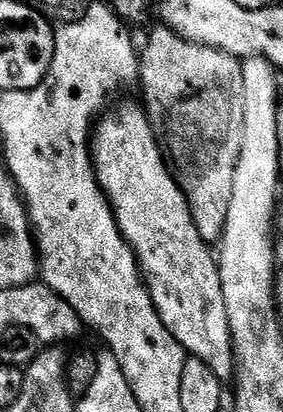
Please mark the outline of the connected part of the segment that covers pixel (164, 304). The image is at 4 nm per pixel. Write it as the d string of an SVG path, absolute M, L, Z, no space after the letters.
M125 102L111 110L96 123L91 134L93 171L97 174L97 183L101 185L105 199L113 208L121 235L125 237L127 244L133 249L133 255L137 257L141 277L145 279L145 286L149 289L151 300L167 332L175 336L186 355L203 360L203 364L207 364L207 368L211 368L215 376L223 380L232 379L235 374L233 341L231 328L227 324L223 284L219 280L219 268L214 251L209 251L212 250L210 243L205 242L203 236L199 236L199 228L195 228L195 220L191 216L187 200L169 171L161 146L158 145L157 137L149 124L149 117L145 115L144 105L137 103L136 106L133 102Z

